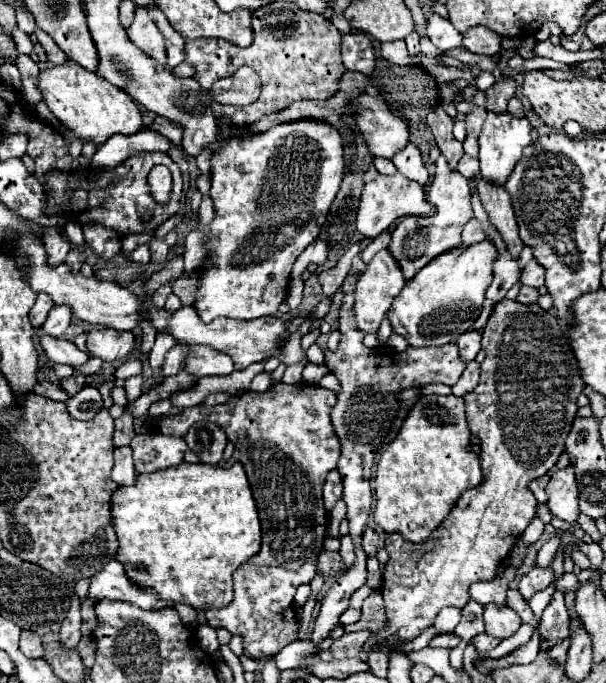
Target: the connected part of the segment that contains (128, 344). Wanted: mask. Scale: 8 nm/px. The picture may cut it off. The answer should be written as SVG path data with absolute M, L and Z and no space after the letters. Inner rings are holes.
M92 328L88 332L88 352L90 356L98 356L104 362L126 360L134 348L136 338L132 332L114 330L114 328Z

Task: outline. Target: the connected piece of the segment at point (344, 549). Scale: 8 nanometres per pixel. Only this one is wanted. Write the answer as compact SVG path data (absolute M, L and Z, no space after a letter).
M346 534L346 536L340 536L340 542L342 542L340 554L342 554L346 566L352 566L354 558L356 558L356 554L354 554L354 538L350 534Z

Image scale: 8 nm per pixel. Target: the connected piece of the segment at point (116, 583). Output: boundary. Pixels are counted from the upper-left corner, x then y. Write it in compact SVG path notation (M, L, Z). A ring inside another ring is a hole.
M110 560L110 564L106 564L106 568L102 568L102 572L98 572L92 578L88 596L92 600L122 600L122 602L130 602L136 604L144 610L152 610L154 604L158 602L158 594L154 592L154 588L142 588L138 584L134 584L122 564L118 560Z

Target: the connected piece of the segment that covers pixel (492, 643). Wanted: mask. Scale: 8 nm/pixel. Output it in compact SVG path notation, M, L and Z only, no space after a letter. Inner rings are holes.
M483 632L482 634L478 634L478 636L474 638L474 646L479 652L491 651L500 642L501 639L488 636L486 632Z

